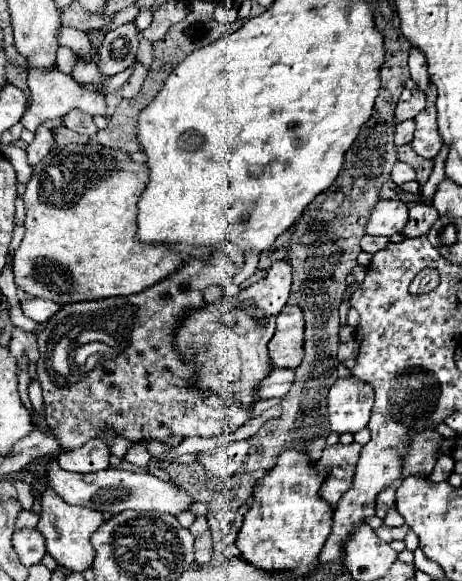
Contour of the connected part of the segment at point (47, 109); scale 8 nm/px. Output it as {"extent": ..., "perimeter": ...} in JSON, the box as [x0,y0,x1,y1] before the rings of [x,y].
{"extent":[20,67,106,132],"perimeter":[[[57,67],[50,68],[50,70],[41,68],[29,70],[28,88],[30,88],[32,102],[28,104],[24,116],[20,118],[20,124],[22,124],[24,128],[28,128],[30,132],[34,132],[40,124],[44,124],[44,122],[48,122],[48,120],[66,116],[68,110],[72,110],[72,108],[80,108],[82,112],[88,112],[88,114],[92,114],[92,116],[96,116],[96,114],[106,116],[106,102],[104,102],[104,96],[98,94],[98,92],[90,92],[90,90],[80,88],[78,82],[76,82],[71,75],[60,72]]]}

